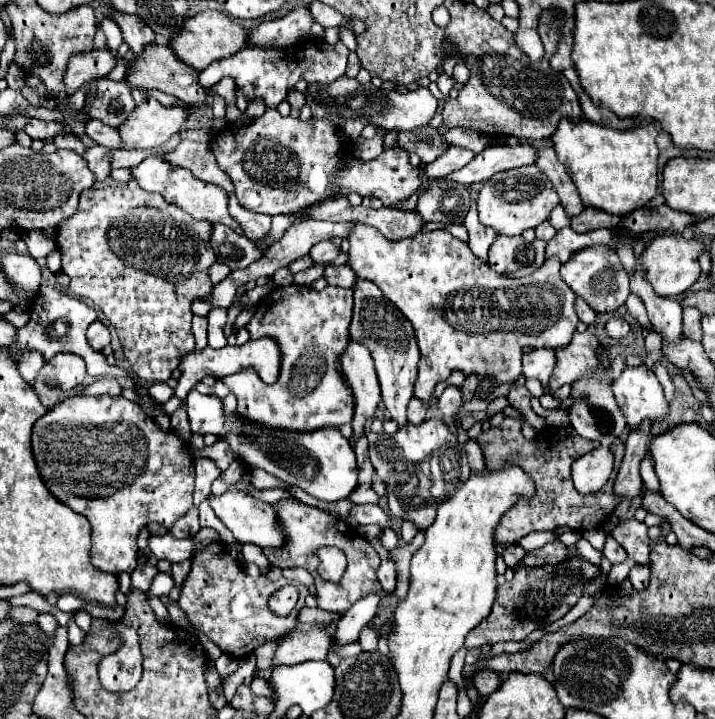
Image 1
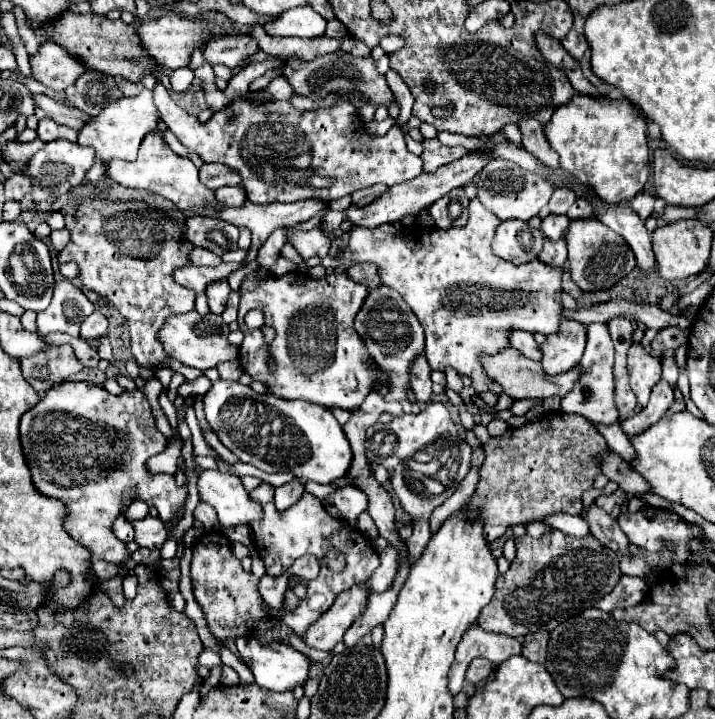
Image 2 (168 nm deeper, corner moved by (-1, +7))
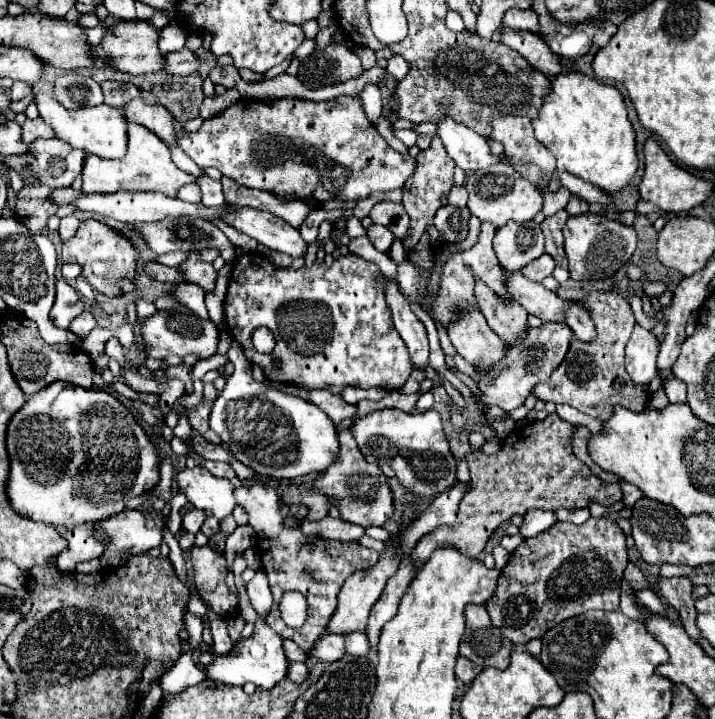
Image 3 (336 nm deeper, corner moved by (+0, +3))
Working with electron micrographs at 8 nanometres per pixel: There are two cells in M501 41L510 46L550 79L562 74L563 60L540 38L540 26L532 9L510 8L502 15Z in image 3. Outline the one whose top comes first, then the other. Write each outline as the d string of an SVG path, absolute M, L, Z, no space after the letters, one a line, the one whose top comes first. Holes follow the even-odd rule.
M519 7L510 8L502 15L502 25L515 30L527 30L540 35L540 26L537 17L532 9Z
M502 26L500 38L506 46L510 46L521 54L530 66L534 66L550 79L562 74L563 60L553 53L540 35L527 30L515 30Z

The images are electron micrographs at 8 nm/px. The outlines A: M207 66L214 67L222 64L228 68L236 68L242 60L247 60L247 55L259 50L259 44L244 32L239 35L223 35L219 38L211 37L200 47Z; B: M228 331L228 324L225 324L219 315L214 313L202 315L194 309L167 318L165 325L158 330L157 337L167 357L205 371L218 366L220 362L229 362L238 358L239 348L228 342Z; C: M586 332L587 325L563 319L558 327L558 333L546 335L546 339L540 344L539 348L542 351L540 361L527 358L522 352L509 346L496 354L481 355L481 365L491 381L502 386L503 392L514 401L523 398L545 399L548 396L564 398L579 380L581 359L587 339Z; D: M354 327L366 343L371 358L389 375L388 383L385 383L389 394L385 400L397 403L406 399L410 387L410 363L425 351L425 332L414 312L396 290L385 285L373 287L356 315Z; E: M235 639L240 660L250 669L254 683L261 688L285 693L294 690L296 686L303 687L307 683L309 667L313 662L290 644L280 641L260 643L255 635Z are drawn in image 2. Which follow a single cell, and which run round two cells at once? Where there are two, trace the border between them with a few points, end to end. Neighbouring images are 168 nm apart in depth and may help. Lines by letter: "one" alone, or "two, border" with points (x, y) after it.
A: one
B: one
C: two, border (539, 361), (541, 369), (549, 374), (566, 371), (578, 362), (580, 363)
D: one
E: one

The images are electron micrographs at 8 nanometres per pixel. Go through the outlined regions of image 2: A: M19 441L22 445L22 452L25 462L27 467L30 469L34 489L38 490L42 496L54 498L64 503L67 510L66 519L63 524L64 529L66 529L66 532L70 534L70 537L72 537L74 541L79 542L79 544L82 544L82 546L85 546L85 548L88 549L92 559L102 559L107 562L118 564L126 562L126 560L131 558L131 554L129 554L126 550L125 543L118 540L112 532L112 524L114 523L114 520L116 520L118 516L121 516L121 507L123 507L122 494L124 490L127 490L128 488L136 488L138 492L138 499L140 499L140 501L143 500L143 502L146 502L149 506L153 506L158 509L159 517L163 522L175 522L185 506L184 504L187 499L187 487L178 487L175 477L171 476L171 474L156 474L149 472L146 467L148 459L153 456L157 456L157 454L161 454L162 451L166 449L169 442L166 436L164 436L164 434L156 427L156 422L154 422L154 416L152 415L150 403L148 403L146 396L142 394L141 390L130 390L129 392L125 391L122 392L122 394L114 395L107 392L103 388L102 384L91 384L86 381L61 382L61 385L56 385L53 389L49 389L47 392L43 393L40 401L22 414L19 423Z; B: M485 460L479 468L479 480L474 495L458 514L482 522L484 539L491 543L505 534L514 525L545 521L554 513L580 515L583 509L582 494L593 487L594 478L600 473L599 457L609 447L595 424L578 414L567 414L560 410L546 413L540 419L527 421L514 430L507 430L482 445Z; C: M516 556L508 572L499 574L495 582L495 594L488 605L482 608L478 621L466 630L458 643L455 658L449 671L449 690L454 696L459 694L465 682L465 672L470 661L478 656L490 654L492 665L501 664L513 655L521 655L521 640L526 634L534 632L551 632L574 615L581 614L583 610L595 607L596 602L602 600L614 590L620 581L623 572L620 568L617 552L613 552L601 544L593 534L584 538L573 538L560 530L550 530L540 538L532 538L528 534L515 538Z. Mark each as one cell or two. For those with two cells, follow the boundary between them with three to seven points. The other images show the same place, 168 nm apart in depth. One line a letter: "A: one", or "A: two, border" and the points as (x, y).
A: one
B: one
C: two, border (477, 621), (486, 630), (505, 633), (520, 640)

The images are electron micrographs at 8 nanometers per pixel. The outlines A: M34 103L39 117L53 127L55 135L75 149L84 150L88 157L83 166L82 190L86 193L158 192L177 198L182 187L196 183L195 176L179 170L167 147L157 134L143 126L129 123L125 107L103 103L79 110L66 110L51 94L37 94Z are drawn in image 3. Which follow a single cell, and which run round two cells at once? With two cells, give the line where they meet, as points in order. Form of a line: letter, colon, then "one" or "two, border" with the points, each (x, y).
A: two, border (130, 123), (127, 127), (126, 152), (122, 157), (108, 159), (88, 155)

